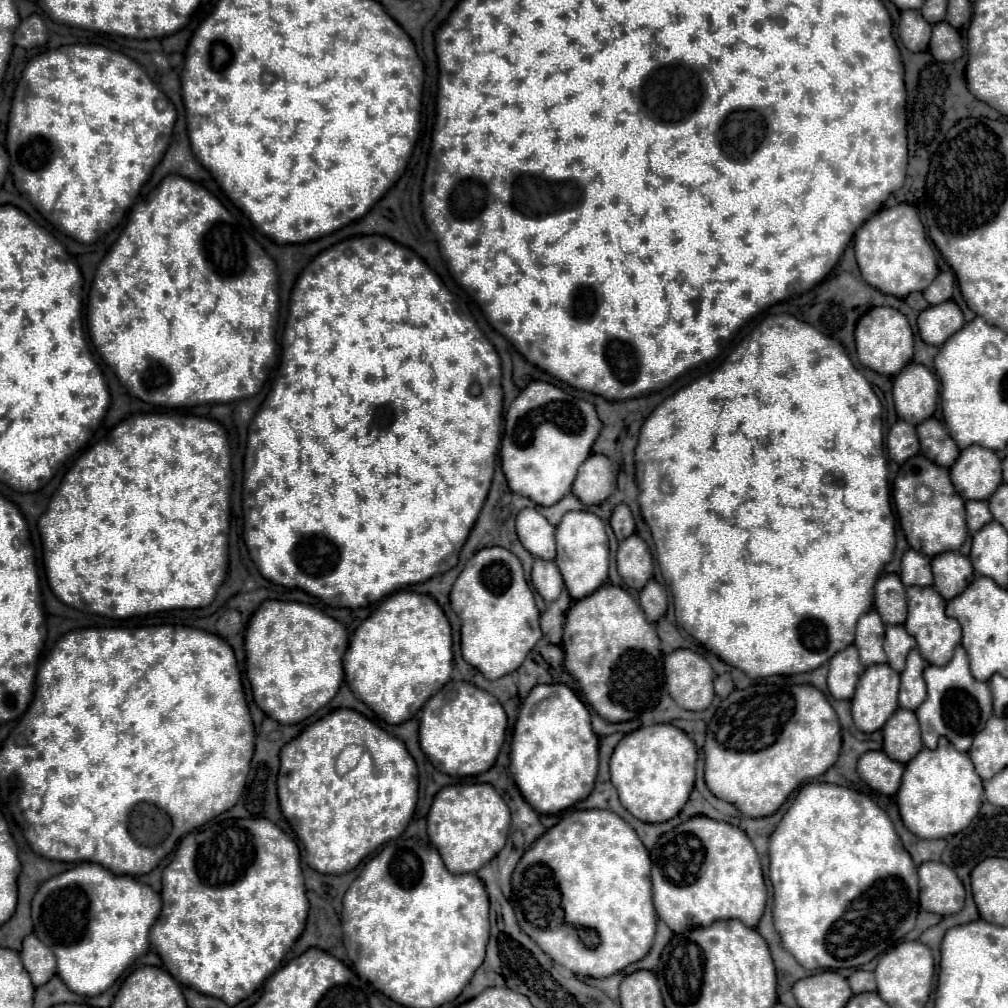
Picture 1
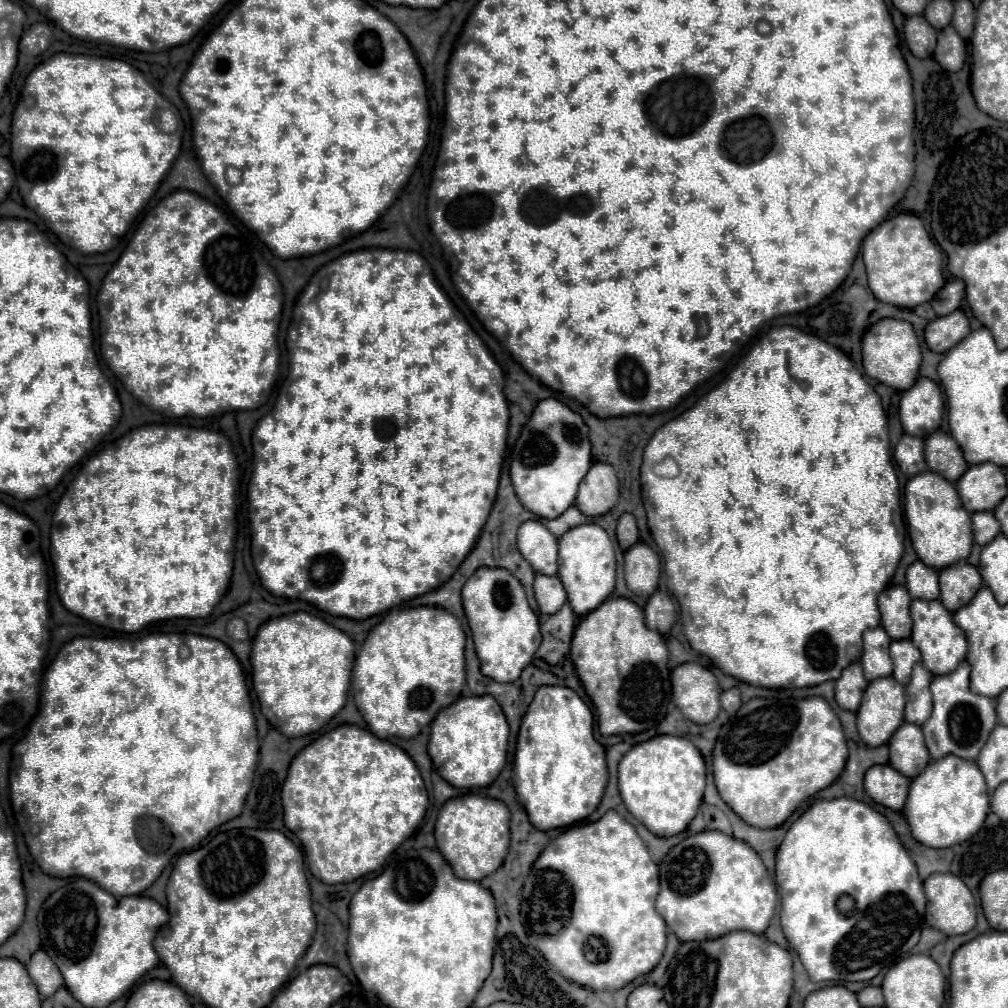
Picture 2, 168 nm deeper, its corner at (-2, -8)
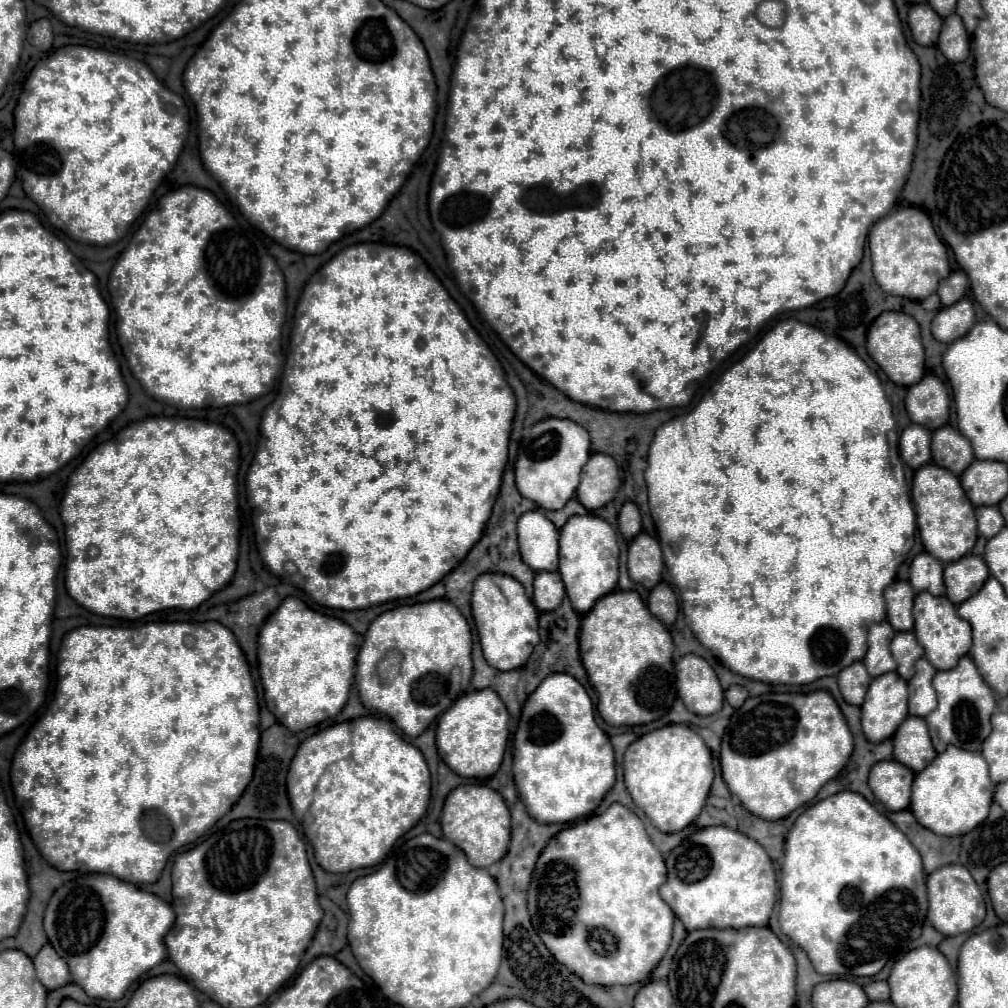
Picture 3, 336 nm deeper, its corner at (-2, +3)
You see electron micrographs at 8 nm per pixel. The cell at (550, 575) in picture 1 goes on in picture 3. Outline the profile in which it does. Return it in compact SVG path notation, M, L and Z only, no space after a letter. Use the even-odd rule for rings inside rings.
M540 571L534 581L534 605L540 611L556 609L564 599L564 583L560 581L558 571Z

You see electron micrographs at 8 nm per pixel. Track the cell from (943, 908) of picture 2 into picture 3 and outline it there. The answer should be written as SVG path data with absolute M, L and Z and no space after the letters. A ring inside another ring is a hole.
M944 865L936 871L932 871L928 875L928 921L942 933L942 935L960 935L964 931L970 931L974 927L978 927L984 917L986 917L986 903L982 897L980 887L976 885L976 881L972 879L972 875L968 873L968 869L964 869L964 865Z

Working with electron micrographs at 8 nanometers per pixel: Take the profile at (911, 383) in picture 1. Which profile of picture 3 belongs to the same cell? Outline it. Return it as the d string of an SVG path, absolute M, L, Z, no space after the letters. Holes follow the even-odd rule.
M932 373L924 375L916 385L908 387L906 411L916 425L934 431L948 423L950 397L946 385Z

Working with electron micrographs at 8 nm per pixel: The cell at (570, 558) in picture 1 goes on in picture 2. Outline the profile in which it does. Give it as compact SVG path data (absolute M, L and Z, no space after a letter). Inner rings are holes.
M580 524L568 530L560 540L558 576L566 588L568 604L576 616L586 616L612 596L616 584L616 558L610 536L598 524Z

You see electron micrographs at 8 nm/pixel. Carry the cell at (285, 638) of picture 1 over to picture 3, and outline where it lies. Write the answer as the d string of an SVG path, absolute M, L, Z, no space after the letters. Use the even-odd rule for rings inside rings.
M298 597L284 599L258 635L258 669L270 713L290 731L338 715L350 693L358 647L360 637L348 623L312 611Z

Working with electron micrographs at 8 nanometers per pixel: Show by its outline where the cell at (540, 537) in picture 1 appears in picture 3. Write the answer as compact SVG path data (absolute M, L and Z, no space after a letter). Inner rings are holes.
M534 509L518 519L518 545L532 571L558 569L558 529L544 511Z

